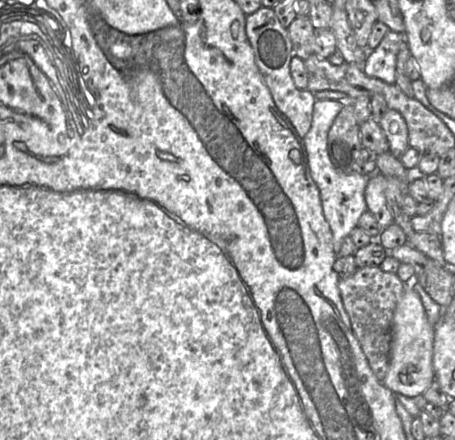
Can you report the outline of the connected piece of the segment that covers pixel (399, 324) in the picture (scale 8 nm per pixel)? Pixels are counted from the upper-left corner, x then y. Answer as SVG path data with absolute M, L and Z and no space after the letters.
M405 288L392 319L389 366L382 383L395 395L423 397L435 381L433 343L434 325L428 321L419 293L414 288Z

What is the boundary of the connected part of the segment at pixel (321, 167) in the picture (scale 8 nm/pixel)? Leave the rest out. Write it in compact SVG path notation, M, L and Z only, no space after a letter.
M316 100L314 103L312 124L308 133L304 137L308 166L311 172L311 176L319 189L323 215L331 230L333 249L337 254L337 257L343 240L347 236L349 236L351 232L357 227L361 215L367 211L367 205L365 201L365 189L369 178L372 175L364 173L343 174L332 165L328 152L328 132L335 118L343 107L344 104L339 101Z

